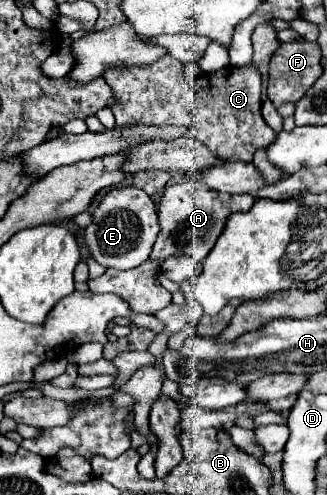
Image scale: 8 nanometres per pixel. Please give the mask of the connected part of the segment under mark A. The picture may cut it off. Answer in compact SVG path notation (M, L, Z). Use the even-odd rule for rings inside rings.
M187 180L165 188L157 212L161 232L153 244L149 260L165 262L171 256L191 256L193 260L201 262L215 246L227 224L227 218L235 212L247 212L253 202L255 198L251 194L223 194L215 190L203 190L199 180Z

